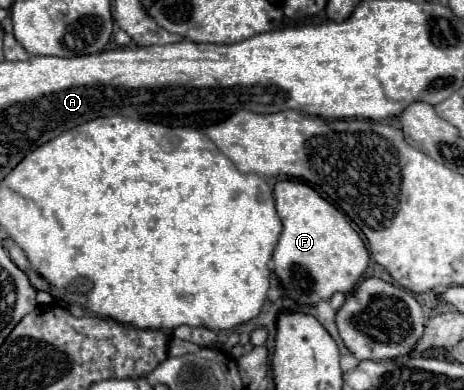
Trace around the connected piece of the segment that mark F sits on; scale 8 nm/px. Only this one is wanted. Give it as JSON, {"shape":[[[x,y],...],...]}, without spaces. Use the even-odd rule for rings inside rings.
{"shape":[[[281,180],[275,184],[275,206],[283,222],[283,232],[273,252],[273,270],[279,282],[283,284],[285,294],[297,304],[317,306],[319,300],[329,300],[335,292],[343,292],[343,294],[353,292],[353,288],[361,282],[369,266],[369,252],[361,236],[353,230],[346,214],[333,208],[309,184],[299,180]]]}

